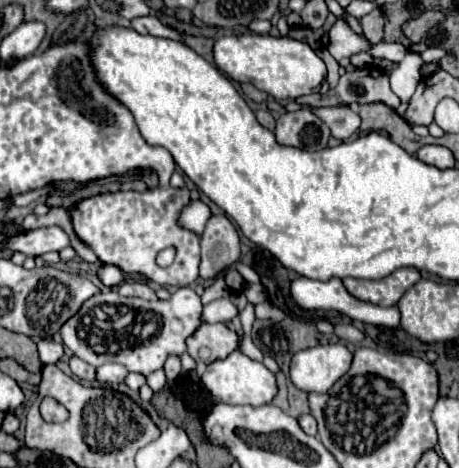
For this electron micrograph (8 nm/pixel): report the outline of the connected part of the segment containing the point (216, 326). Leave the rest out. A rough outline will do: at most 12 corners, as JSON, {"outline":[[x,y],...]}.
{"outline":[[201,323],[187,339],[197,363],[225,359],[239,347],[225,323]]}

